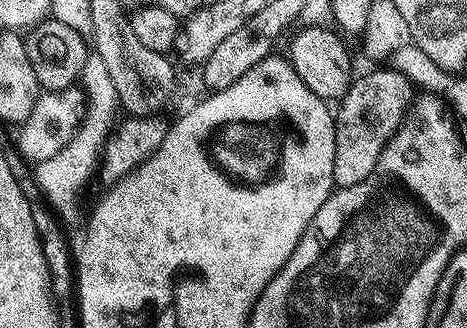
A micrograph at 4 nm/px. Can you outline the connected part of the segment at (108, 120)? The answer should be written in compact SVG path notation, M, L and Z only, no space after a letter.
M98 61L89 62L88 66L84 68L82 83L89 91L89 94L91 96L94 94L95 97L94 99L92 97L89 102L88 112L83 118L83 123L78 133L62 149L64 155L58 153L56 163L48 161L48 167L41 167L40 164L36 163L34 167L36 183L40 186L41 193L45 195L43 198L50 204L51 210L60 217L75 213L75 199L79 197L80 190L87 183L88 178L91 175L93 177L94 172L97 170L104 143L108 139L109 132L114 127L114 120L112 121L112 118L115 117L116 111L118 112L114 81L110 81L110 73L106 73L106 65L102 65Z

